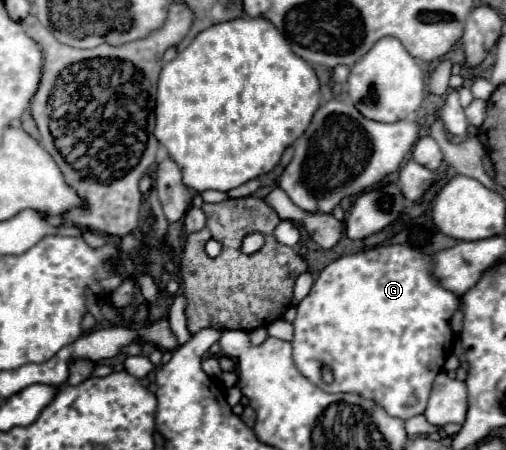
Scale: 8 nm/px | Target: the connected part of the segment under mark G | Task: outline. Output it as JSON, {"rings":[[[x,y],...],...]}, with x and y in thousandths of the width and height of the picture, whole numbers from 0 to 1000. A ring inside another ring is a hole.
{"rings":[[[747,544],[656,580],[585,682],[577,771],[589,824],[644,873],[708,873],[743,891],[775,927],[802,936],[838,918],[854,851],[893,776],[889,709],[909,673],[897,651],[858,624],[850,602],[850,567],[802,544]],[[640,816],[656,824],[656,851],[636,847]]]}

